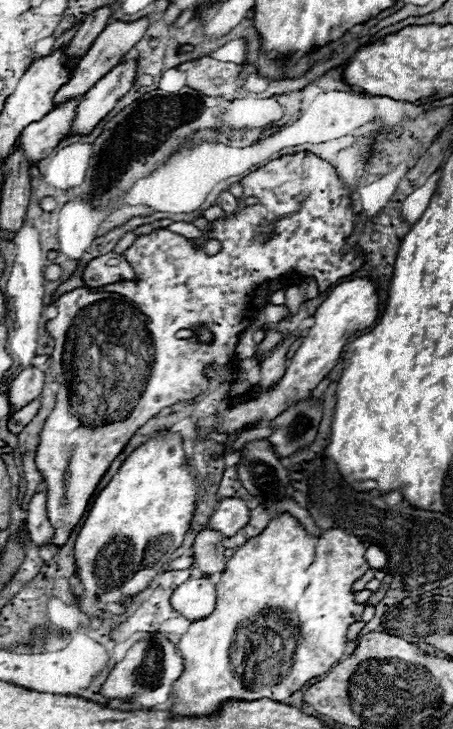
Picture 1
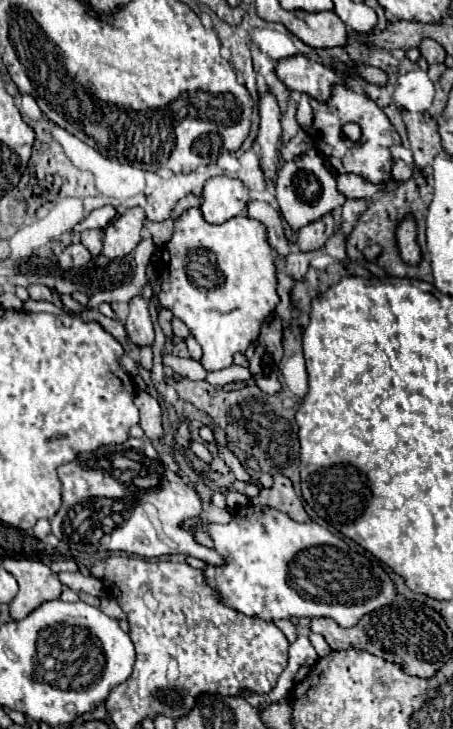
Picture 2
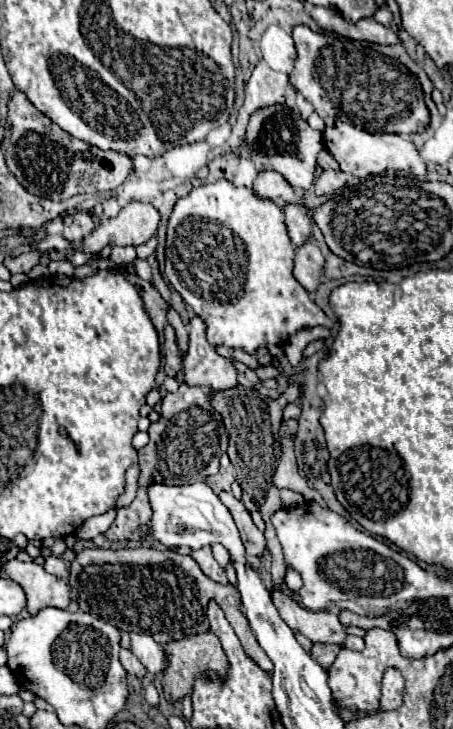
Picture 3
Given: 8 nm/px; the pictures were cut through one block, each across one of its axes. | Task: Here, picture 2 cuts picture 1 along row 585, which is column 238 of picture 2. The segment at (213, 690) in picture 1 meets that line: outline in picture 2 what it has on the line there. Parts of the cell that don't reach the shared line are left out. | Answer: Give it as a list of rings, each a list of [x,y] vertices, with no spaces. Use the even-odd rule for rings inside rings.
[[[190,208],[182,212],[180,218],[174,222],[172,238],[162,246],[158,270],[160,270],[160,280],[164,274],[158,300],[188,326],[192,336],[202,346],[200,364],[206,368],[206,372],[228,368],[236,352],[244,354],[246,348],[256,340],[262,320],[270,316],[276,304],[280,302],[276,294],[274,250],[266,242],[264,226],[256,220],[250,220],[248,216],[236,216],[224,224],[214,226],[202,218],[198,208]]]

